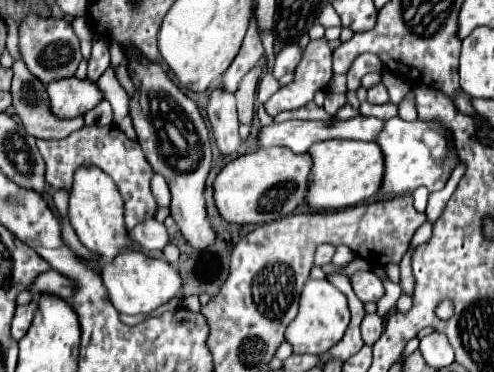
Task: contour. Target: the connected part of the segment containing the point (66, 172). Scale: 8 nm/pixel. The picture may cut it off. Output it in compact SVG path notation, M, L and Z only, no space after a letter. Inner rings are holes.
M86 126L62 140L38 140L38 150L46 164L46 182L52 190L66 190L72 188L72 178L76 168L80 166L98 166L106 172L118 186L124 204L126 204L126 228L132 230L136 224L154 218L158 204L150 192L152 168L136 140L130 140L118 126Z

